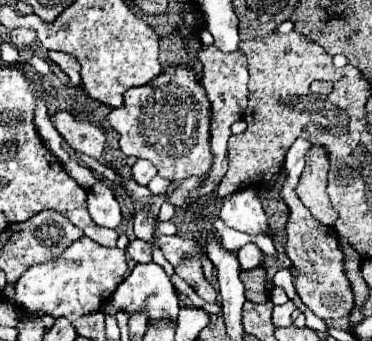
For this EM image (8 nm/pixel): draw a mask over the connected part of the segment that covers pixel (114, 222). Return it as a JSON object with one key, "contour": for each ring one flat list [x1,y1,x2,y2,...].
{"contour":[[97,182,87,192,87,208,97,226,117,228,121,222,121,208,105,182]]}

